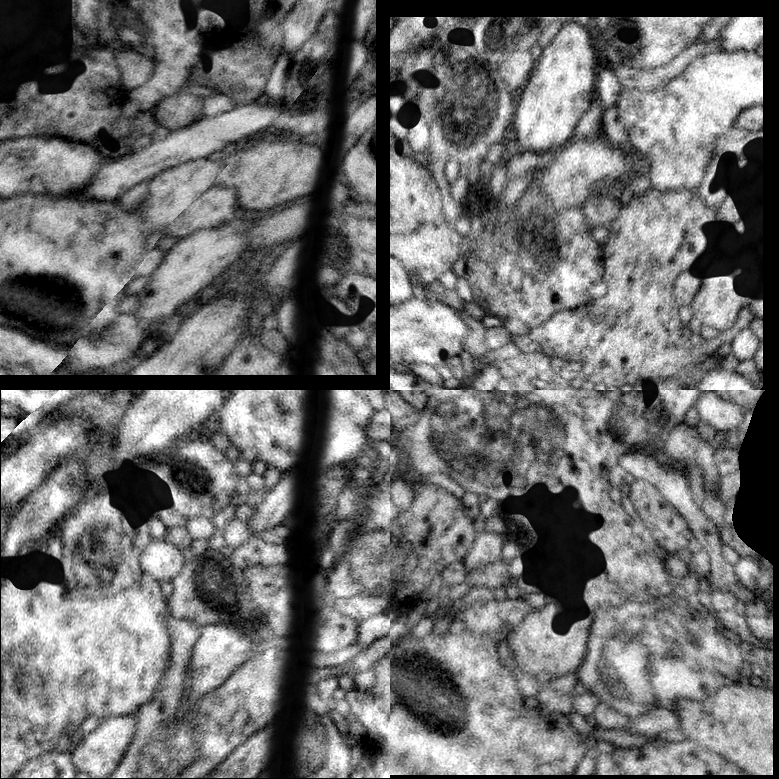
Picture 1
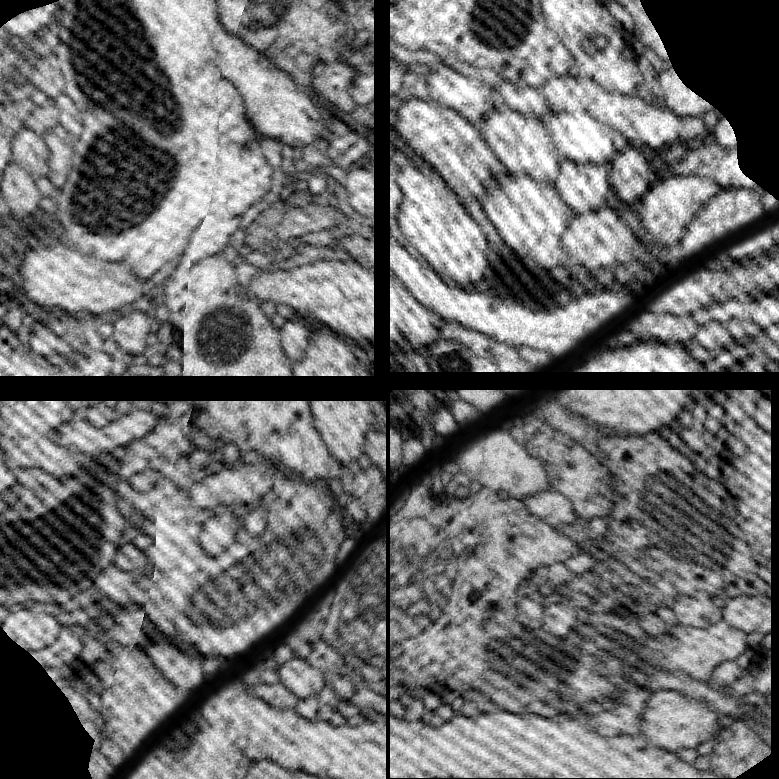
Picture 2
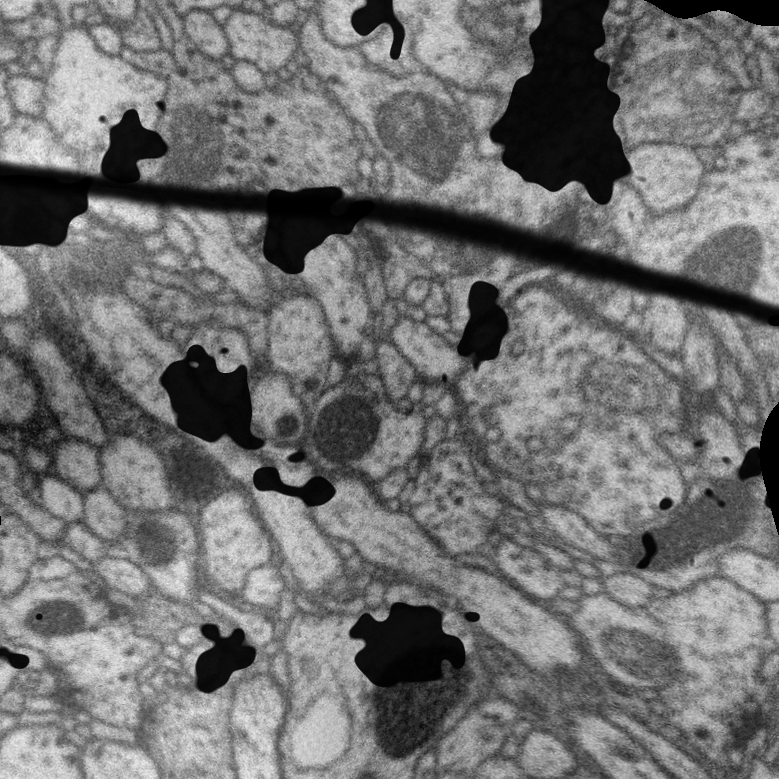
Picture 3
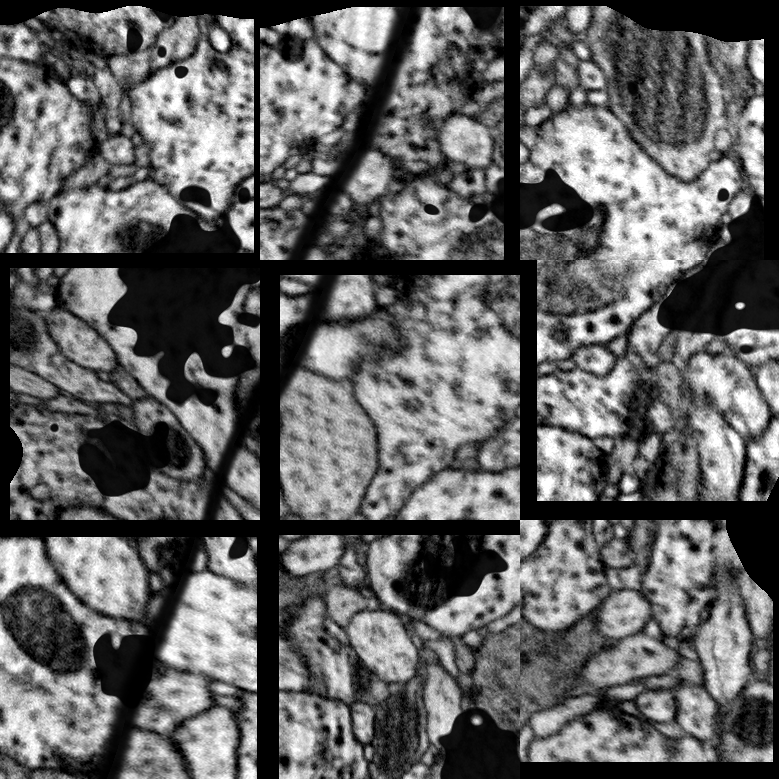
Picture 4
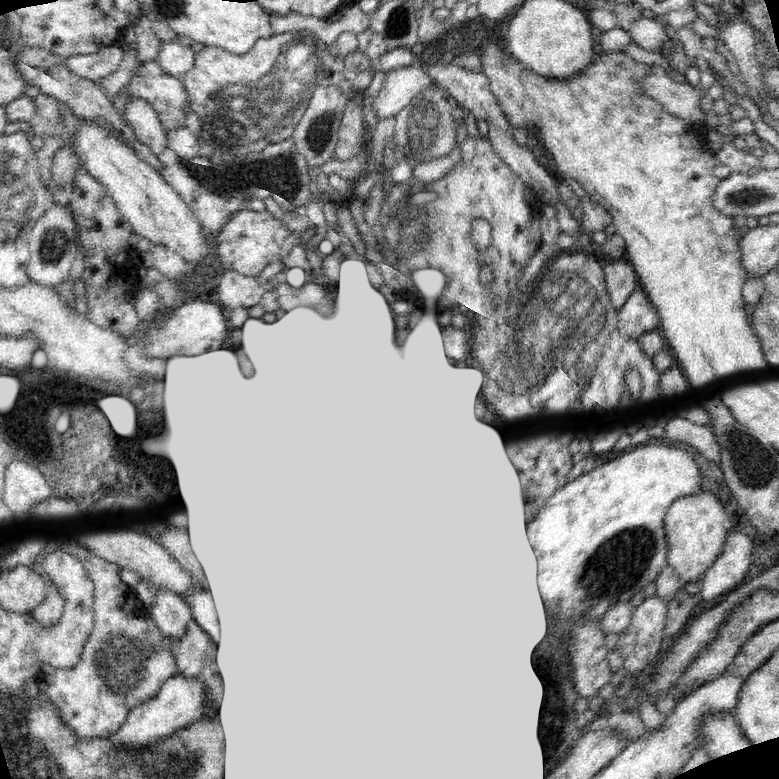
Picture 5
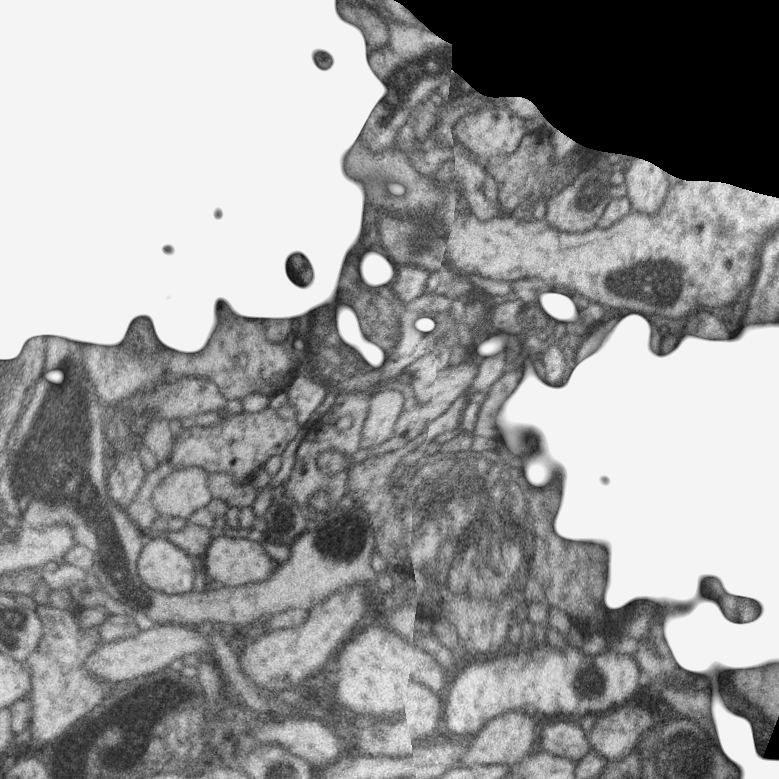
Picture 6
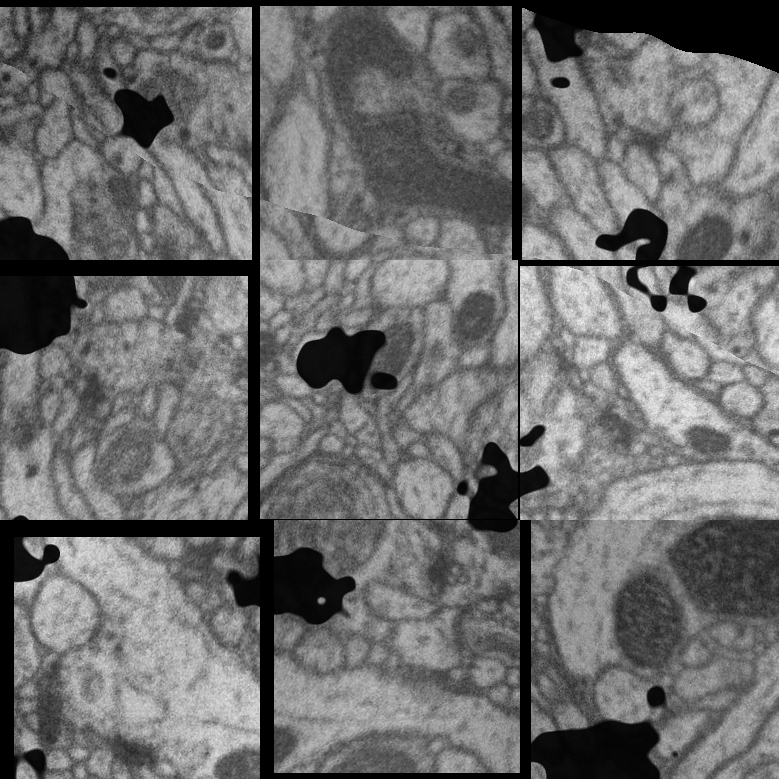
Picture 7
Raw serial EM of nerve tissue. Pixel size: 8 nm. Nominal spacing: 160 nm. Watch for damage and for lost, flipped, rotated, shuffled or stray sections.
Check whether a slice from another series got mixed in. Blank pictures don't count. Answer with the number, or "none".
4

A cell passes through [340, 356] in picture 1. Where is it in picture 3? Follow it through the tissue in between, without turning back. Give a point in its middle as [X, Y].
[398, 375]

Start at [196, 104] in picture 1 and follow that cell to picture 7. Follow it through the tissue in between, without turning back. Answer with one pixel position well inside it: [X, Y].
[739, 398]

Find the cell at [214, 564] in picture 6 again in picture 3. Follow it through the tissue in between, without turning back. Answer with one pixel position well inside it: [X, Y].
[298, 340]

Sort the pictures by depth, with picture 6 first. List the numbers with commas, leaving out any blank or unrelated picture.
6, 5, 7, 2, 3, 1

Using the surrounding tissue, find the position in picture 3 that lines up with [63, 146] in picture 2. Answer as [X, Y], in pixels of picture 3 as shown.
[458, 751]

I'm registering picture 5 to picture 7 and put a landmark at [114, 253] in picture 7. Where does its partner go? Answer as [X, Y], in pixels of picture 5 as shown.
[283, 121]

